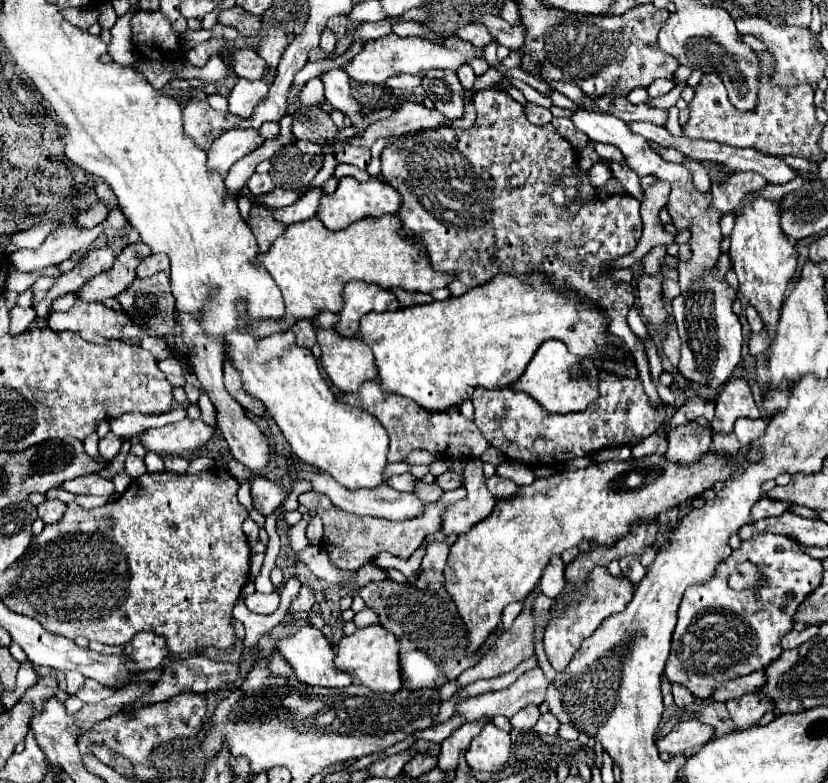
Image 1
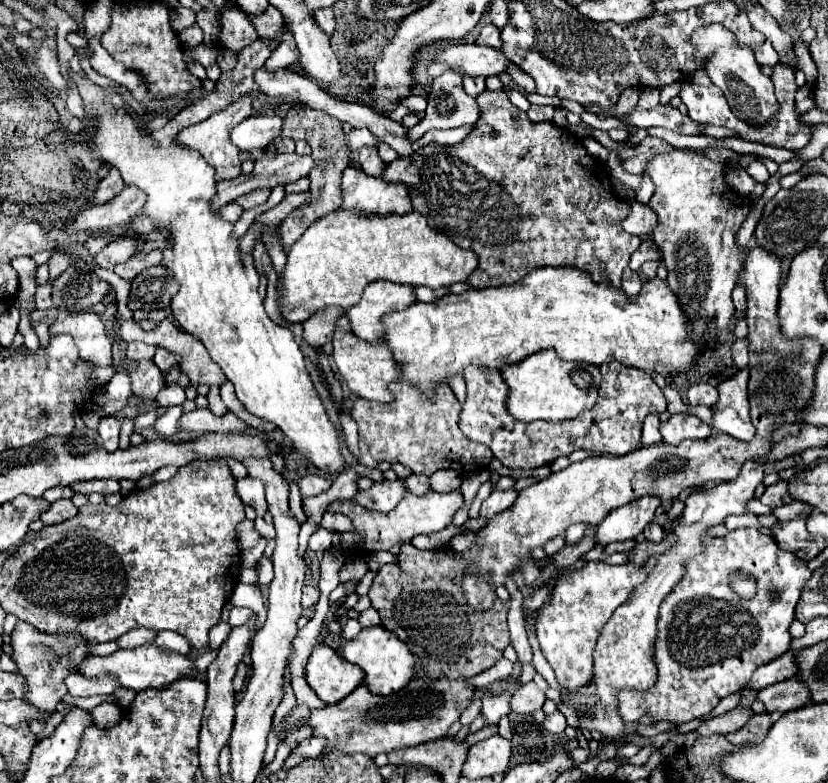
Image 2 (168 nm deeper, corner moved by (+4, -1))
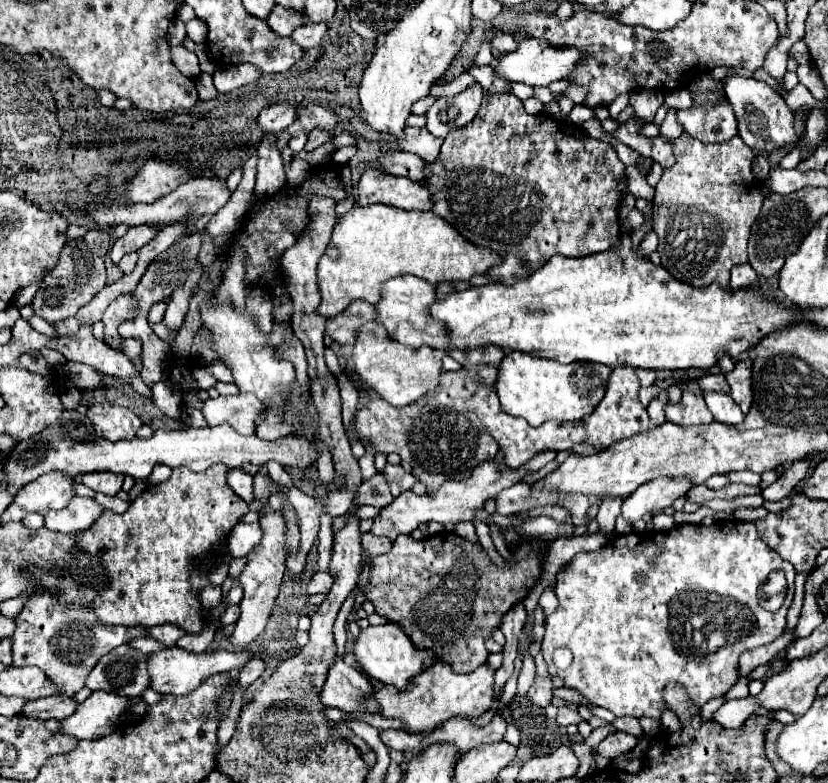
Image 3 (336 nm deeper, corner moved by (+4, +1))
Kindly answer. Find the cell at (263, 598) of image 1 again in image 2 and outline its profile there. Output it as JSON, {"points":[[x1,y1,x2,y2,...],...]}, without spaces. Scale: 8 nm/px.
{"points":[[232,607,230,609,230,621,228,623,232,627,238,627,238,625,248,623,252,617,254,617,254,611,252,609,248,609,248,607]]}

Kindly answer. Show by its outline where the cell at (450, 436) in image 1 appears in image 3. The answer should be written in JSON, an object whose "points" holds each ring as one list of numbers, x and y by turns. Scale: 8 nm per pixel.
{"points":[[494,365,462,367,444,373,440,387,406,407,394,407,384,399,370,399,354,419,356,431,360,439,372,443,376,453,398,453,402,467,426,485,426,493,434,493,444,481,462,483,480,463,494,459,498,453,498,443,486,435,482,421,466,407,466,401,478,391,480,383,496,385]]}

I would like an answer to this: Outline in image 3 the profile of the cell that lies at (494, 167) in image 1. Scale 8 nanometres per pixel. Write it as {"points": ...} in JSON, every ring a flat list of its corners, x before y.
{"points":[[494,93,494,95,484,95,482,105,478,115,474,117,472,123,468,123,466,127,460,127,456,131,452,131,442,145,442,153,436,159,436,163,428,163,426,165,426,187,432,193,432,201,434,207,432,211,436,215,440,215,442,219,446,219,448,223,454,223,454,227,472,243,482,245,482,247,490,247,494,249,500,257,502,257,502,265,492,267,488,271,488,275,492,277,492,281,502,283,502,285,510,285,516,279,526,279,528,275,532,275,536,269,540,269,550,257,554,255,564,255,564,257,588,257,590,253,600,253,606,251,610,247,616,247,620,243,620,221,618,221,618,205,622,199,622,187,620,187,620,179,626,177,626,167,624,163,620,163,614,147,606,141,598,141,592,139,582,127,576,127,572,123,558,123,556,119,548,117,548,115,528,115,522,107,522,101,510,93]]}

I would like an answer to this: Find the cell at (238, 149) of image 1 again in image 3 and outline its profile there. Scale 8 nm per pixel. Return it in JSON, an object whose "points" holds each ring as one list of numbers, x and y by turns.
{"points":[[276,103,260,111,258,115,258,125,262,131,270,133,280,133,288,129,296,119,296,107,290,103]]}

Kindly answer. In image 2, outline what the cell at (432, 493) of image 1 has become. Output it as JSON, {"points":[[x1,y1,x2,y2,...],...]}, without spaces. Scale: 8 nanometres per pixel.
{"points":[[396,479,396,481,382,481,382,483,374,483,370,489,366,491,358,491,356,495,356,501,362,503,364,507,368,509,374,509,374,511,382,511,382,513,388,513,392,511,398,501,408,493,406,485,402,479]]}

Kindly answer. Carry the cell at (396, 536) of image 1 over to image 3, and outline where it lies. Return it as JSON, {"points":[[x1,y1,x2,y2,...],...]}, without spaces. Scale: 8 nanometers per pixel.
{"points":[[542,451,538,455,534,455,526,465,518,467,518,469,510,469,506,463,496,463,496,459,482,463,482,467,476,467,474,475,466,481,466,483,450,483,446,481,434,495,414,495,410,491,402,493,400,497,396,497,388,507,384,507,380,511,380,515,374,521,372,527,372,535,384,535,388,539,396,539,398,535,408,535,414,529,418,529,420,523,428,523,428,521,436,521,436,523,460,523,460,521,472,521,476,509,484,509,488,499,496,499,500,491,504,491,506,487,520,483,524,479,526,473,534,473,538,469,542,469,546,463,550,463,556,457,556,451]]}

